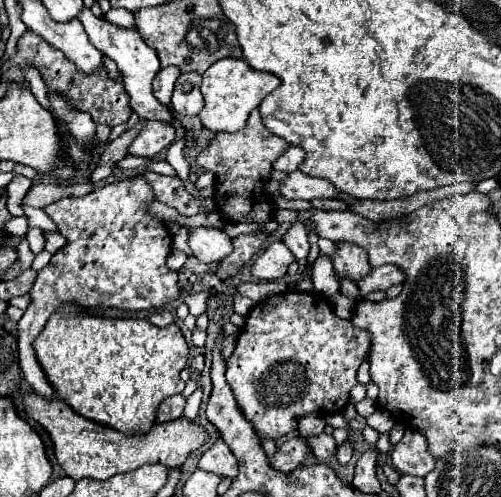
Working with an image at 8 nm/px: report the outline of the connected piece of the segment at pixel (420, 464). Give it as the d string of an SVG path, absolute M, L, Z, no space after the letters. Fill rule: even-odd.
M408 429L392 451L392 463L400 473L426 477L434 469L436 459L428 453L424 435L420 435L416 429Z

